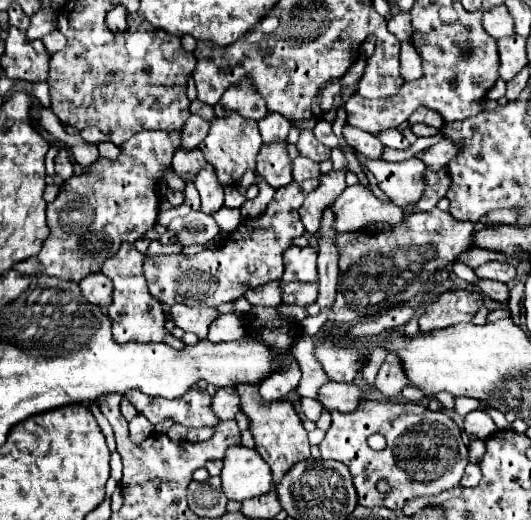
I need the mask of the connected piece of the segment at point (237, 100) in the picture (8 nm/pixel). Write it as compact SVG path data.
M242 84L242 88L230 88L230 92L226 92L226 96L222 96L222 100L214 106L214 112L216 116L238 112L244 118L258 122L266 118L266 104L262 104L262 98L254 92L254 88L246 88L246 84Z

